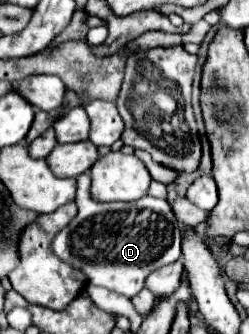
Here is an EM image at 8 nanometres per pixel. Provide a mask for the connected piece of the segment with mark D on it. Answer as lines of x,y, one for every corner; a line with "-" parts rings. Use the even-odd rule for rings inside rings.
87,172
77,178
75,204
77,204
79,212
69,222
69,226
65,226
55,236
53,252
61,260
69,262
73,268
85,272
89,284
103,286
107,290
113,290
117,294
133,298
145,286
145,280
153,270
179,260
179,256
181,256
179,222
177,222
177,218
175,218
175,214
171,210
171,204
167,200
143,196
143,198
139,198
135,202
93,202
93,198
89,194
89,184
91,184
91,178
89,178

